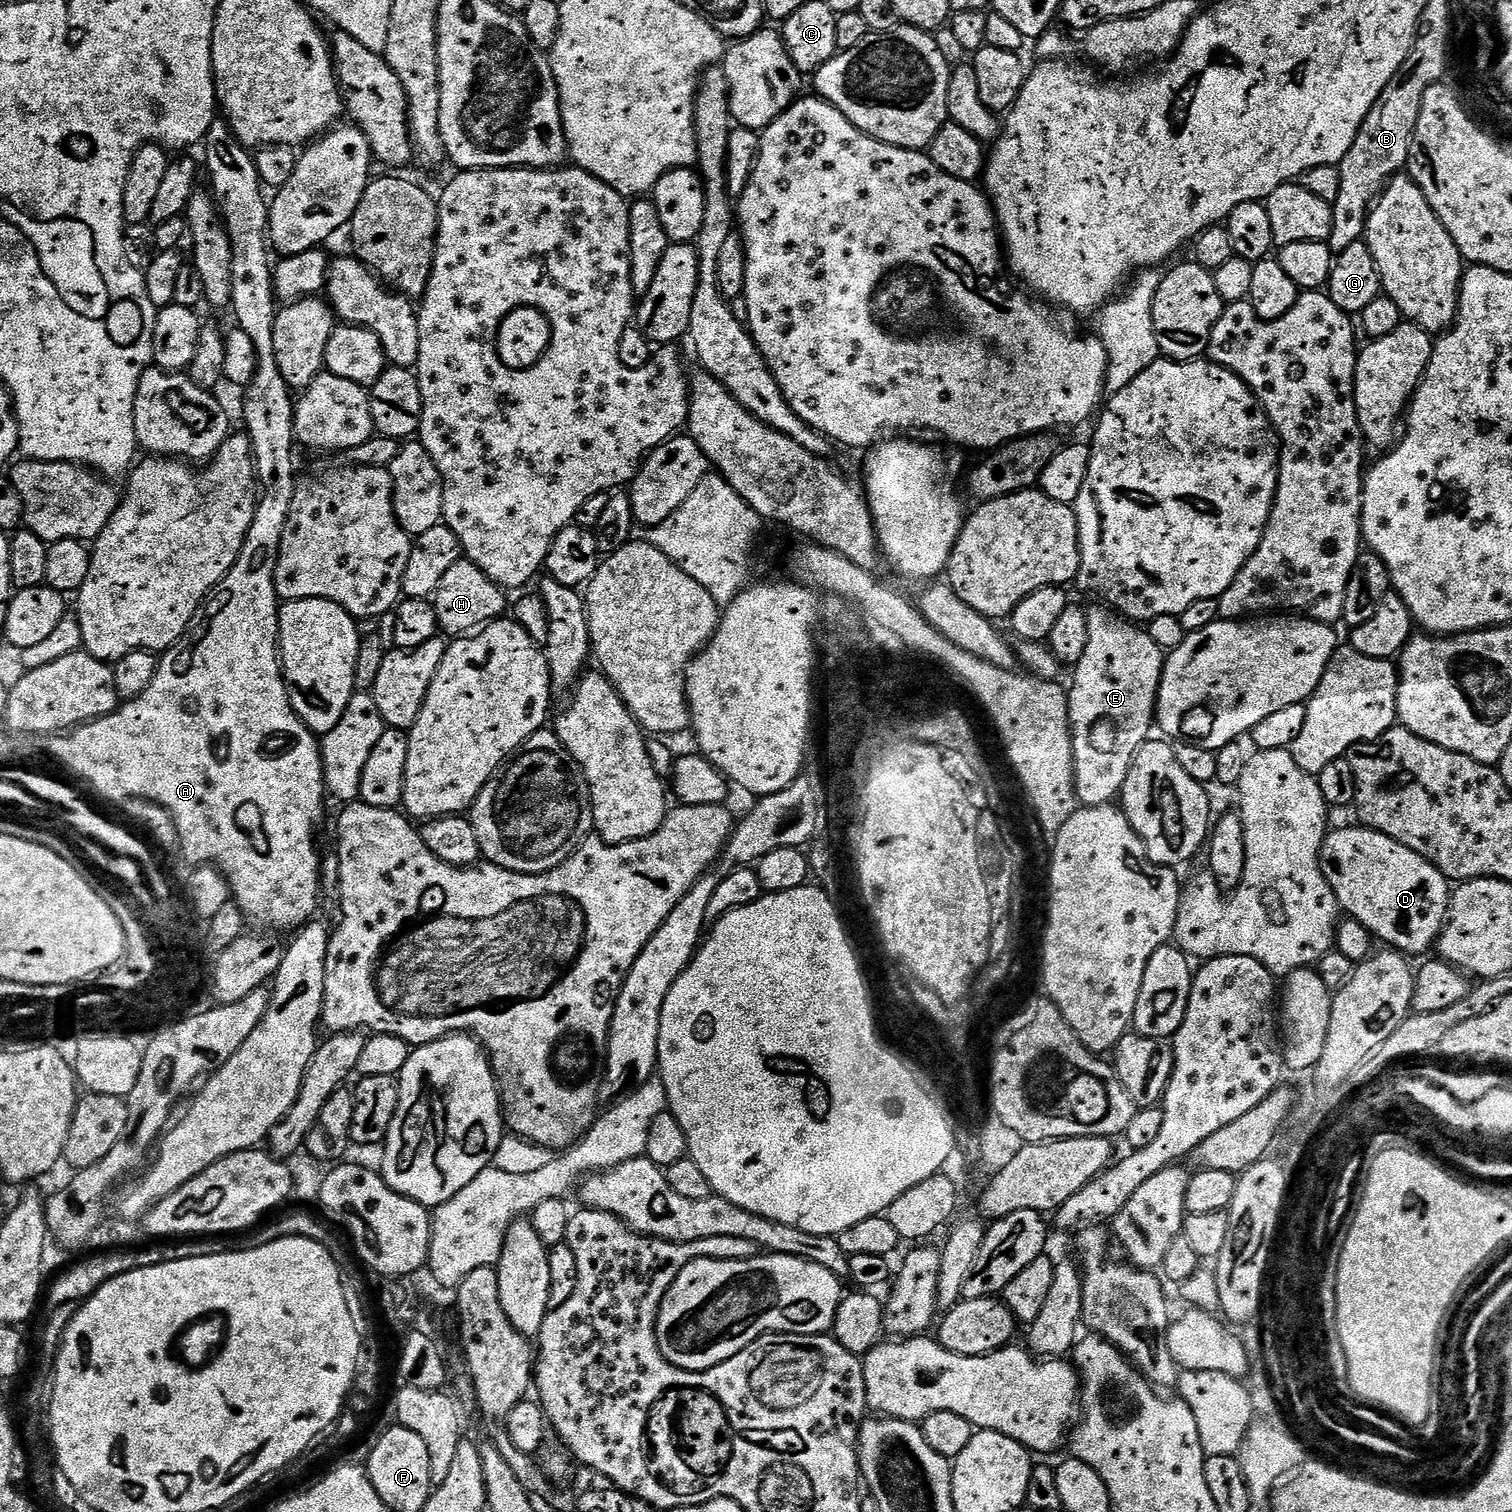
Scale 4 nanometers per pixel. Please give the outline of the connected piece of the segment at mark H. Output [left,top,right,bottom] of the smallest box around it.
[434,558,510,638]

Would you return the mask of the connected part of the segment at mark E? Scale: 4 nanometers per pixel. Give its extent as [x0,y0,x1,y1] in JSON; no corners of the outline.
[1067,606,1166,808]

